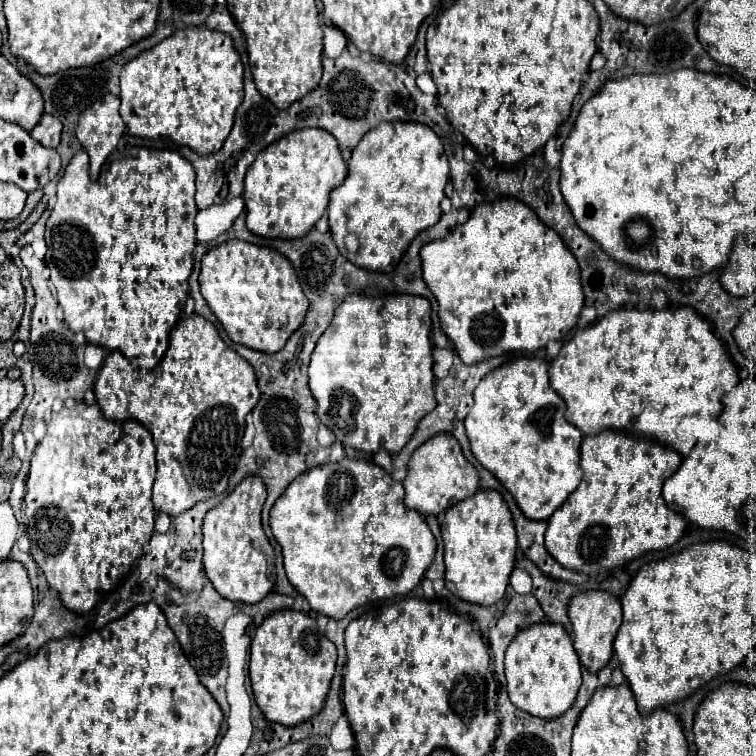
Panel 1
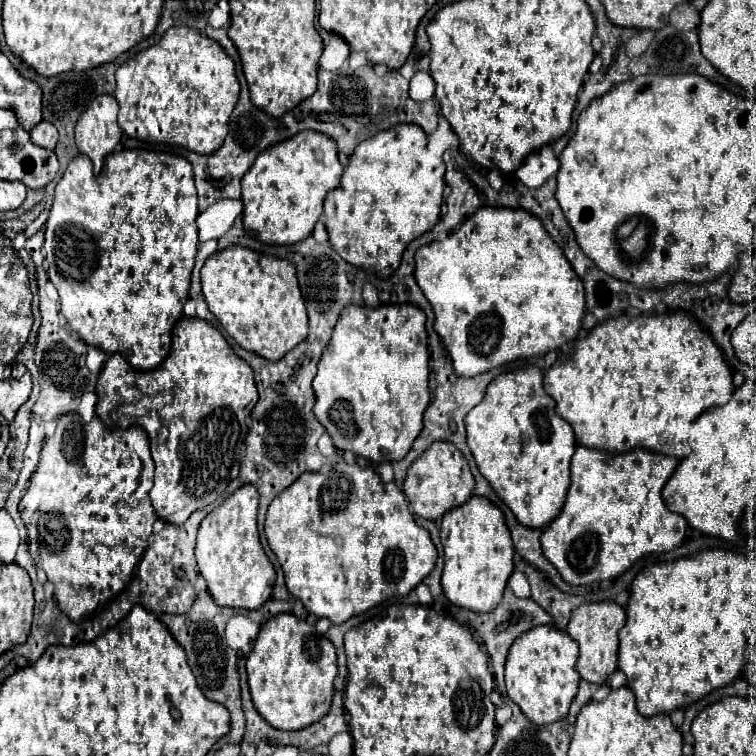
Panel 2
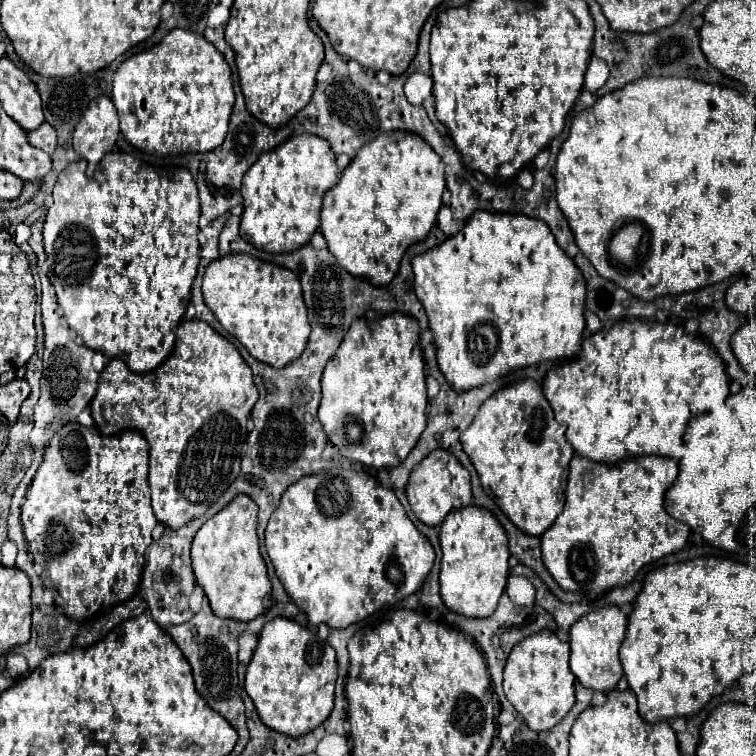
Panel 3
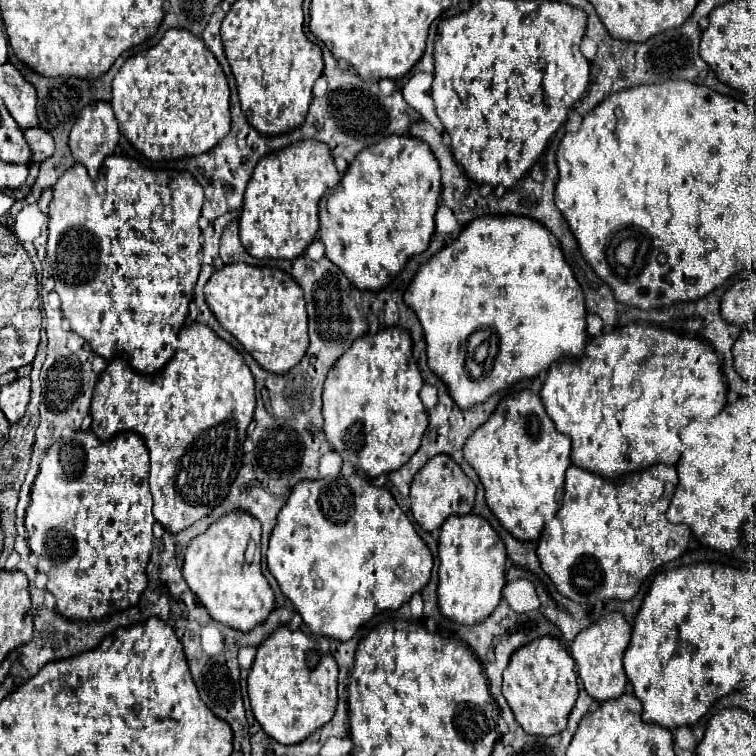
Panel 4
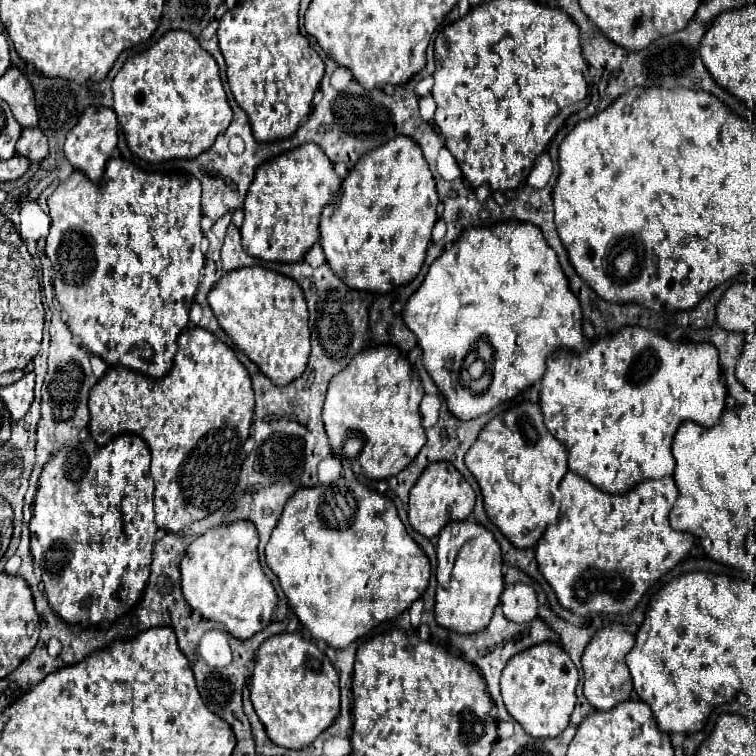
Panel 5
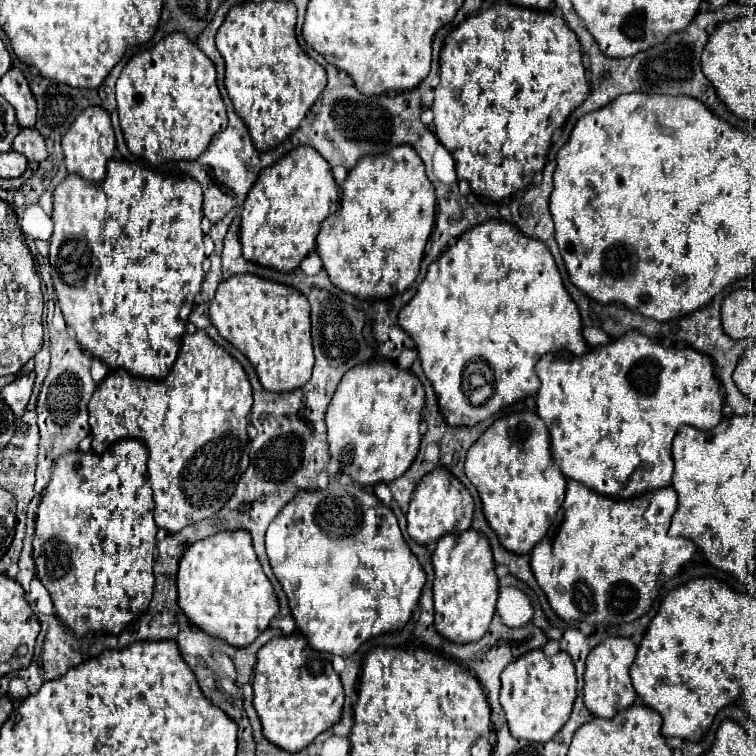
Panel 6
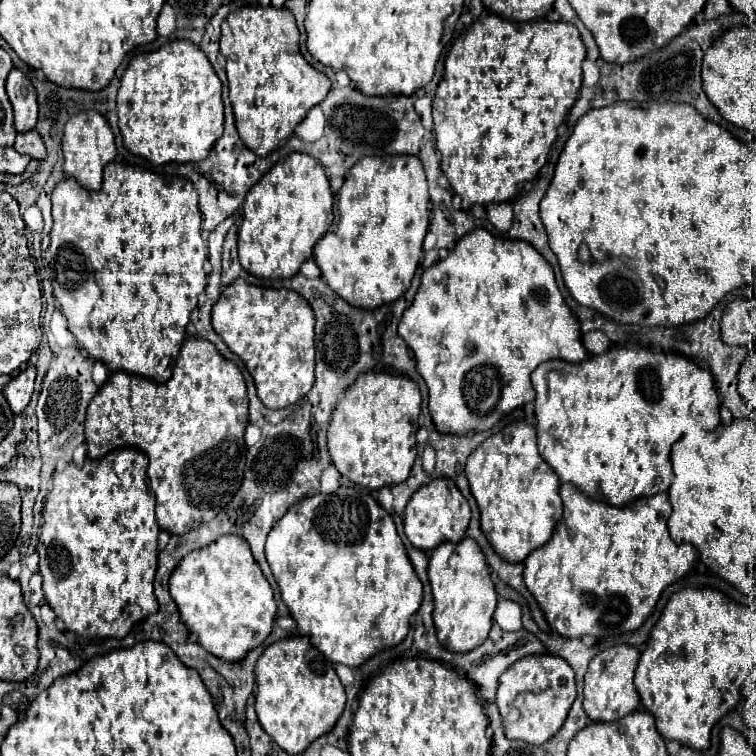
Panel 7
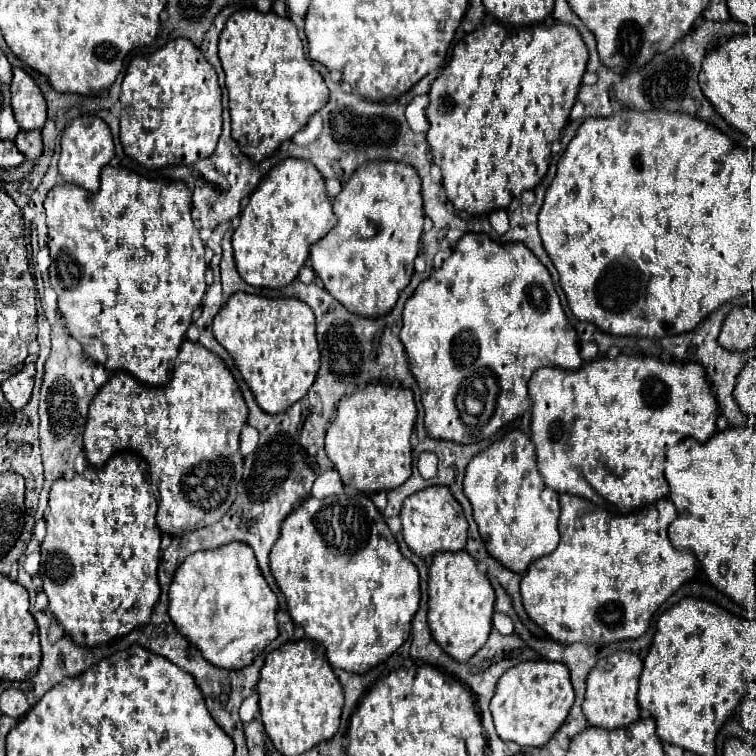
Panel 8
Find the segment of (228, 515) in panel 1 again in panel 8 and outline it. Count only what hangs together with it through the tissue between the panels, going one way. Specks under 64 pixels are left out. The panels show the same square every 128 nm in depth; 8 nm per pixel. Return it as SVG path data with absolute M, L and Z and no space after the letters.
M244 542L190 554L174 574L168 614L176 630L216 668L240 670L278 636L276 594L268 588L254 552Z

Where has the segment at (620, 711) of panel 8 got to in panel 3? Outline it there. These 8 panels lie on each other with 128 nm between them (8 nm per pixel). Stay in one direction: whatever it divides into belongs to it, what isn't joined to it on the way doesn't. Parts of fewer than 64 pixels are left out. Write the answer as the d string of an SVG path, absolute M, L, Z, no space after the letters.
M604 606L586 614L570 628L570 668L582 686L604 694L616 688L622 678L618 650L626 636L626 624L626 614L618 606Z

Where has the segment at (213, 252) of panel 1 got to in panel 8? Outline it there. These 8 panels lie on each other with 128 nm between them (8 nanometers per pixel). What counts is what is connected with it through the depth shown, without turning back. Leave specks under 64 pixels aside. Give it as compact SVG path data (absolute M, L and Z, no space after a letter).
M236 292L228 298L224 308L218 312L212 324L214 338L228 350L232 360L236 362L236 368L240 370L242 378L250 386L258 406L268 414L280 414L286 412L294 402L304 398L314 384L314 378L320 368L320 350L316 342L316 324L314 314L308 308L308 304L296 300L296 298L264 298L264 296L252 296L244 292Z

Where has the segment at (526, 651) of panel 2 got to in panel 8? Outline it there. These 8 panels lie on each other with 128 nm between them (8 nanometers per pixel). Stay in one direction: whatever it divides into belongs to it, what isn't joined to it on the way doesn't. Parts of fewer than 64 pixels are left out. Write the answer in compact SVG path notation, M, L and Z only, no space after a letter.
M530 660L510 668L496 686L490 702L492 720L498 736L504 742L516 742L520 746L546 746L554 732L566 720L574 704L574 688L570 684L570 672L560 662Z

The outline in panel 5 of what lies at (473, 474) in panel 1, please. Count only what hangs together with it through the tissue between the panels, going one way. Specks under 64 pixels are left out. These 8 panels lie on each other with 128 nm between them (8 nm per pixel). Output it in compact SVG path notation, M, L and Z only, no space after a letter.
M432 462L414 488L410 490L410 502L408 502L408 520L410 526L426 536L426 538L436 538L438 532L448 524L448 522L462 522L470 516L476 504L476 494L472 486L462 478L462 474L448 462Z

